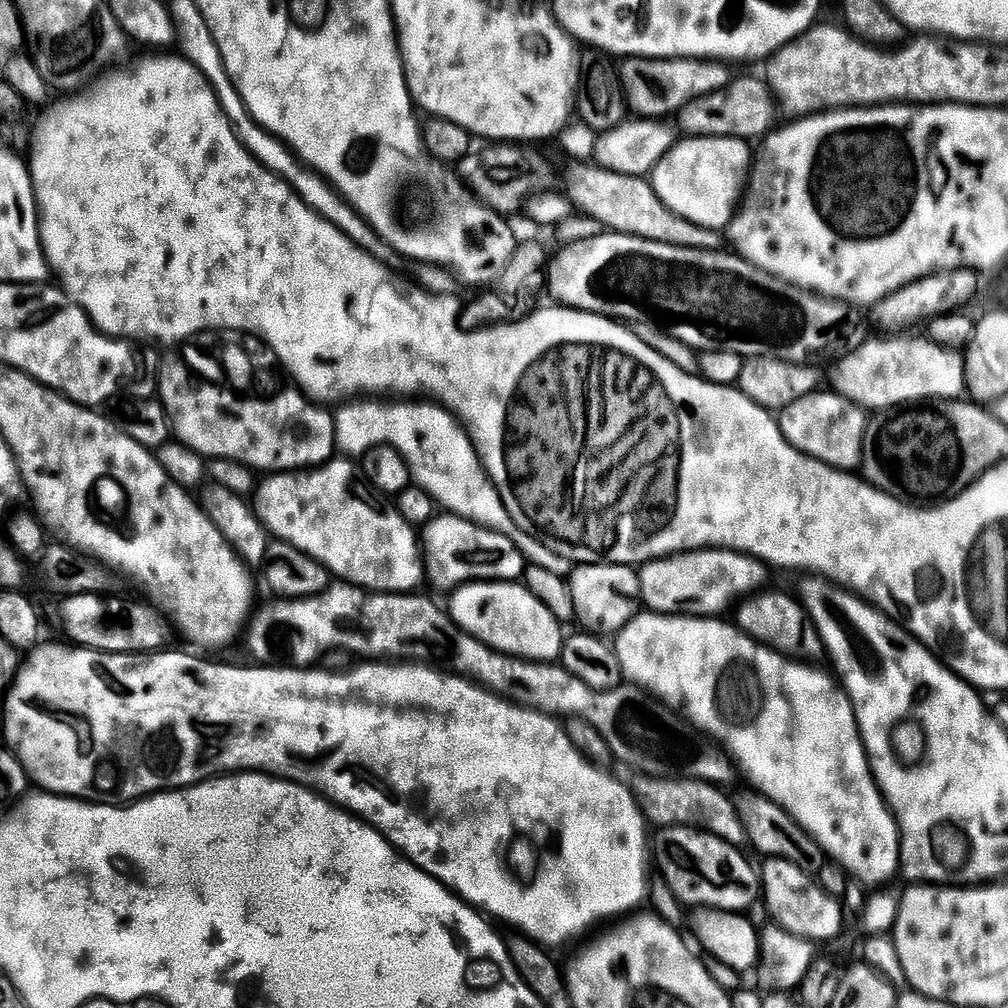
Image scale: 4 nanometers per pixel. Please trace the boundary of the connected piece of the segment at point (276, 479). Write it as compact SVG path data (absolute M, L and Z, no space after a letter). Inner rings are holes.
M333 458L327 464L321 464L311 470L293 470L290 472L282 472L279 474L272 474L267 477L268 480L259 485L254 493L254 511L260 523L268 529L269 533L277 541L294 546L298 550L302 550L310 558L318 561L323 568L328 569L329 573L337 581L345 584L354 584L357 588L363 588L373 594L412 594L417 591L416 588L426 576L426 569L424 566L424 557L422 555L422 544L418 539L418 532L413 525L407 524L402 518L402 514L396 509L395 503L389 502L383 495L377 493L376 489L364 479L361 469L356 468L351 459L348 458Z

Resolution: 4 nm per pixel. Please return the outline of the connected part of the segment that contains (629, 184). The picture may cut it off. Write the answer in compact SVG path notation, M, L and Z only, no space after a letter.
M572 162L569 165L567 197L583 215L602 222L605 229L683 248L718 252L725 247L725 237L717 229L698 226L674 214L674 210L658 198L645 177L618 174L588 162Z

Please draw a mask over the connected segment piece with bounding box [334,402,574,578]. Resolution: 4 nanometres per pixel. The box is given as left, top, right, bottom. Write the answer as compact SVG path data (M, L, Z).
M348 402L339 409L340 413L338 411L335 413L336 447L345 457L362 458L369 450L377 448L379 444L390 445L394 450L398 450L404 461L408 463L415 487L426 490L426 494L430 494L445 513L461 516L464 520L469 520L478 526L488 528L491 532L497 532L510 538L510 542L514 542L514 546L518 546L518 550L528 564L542 566L542 570L550 570L550 574L558 574L565 578L571 577L574 567L572 561L554 554L554 550L547 548L543 542L536 539L535 536L531 536L529 532L523 532L514 522L514 518L510 518L494 482L489 478L484 463L480 461L480 455L472 445L472 439L464 431L464 425L447 408L435 402L388 403L392 405L376 403L380 402Z

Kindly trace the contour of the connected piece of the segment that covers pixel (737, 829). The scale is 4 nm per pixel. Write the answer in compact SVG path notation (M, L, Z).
M643 774L635 778L637 780L631 781L630 787L636 803L640 805L640 811L651 823L653 820L660 824L661 829L683 826L709 832L711 836L717 836L737 846L745 843L744 827L736 812L733 797L728 797L717 785L706 780L661 778Z

